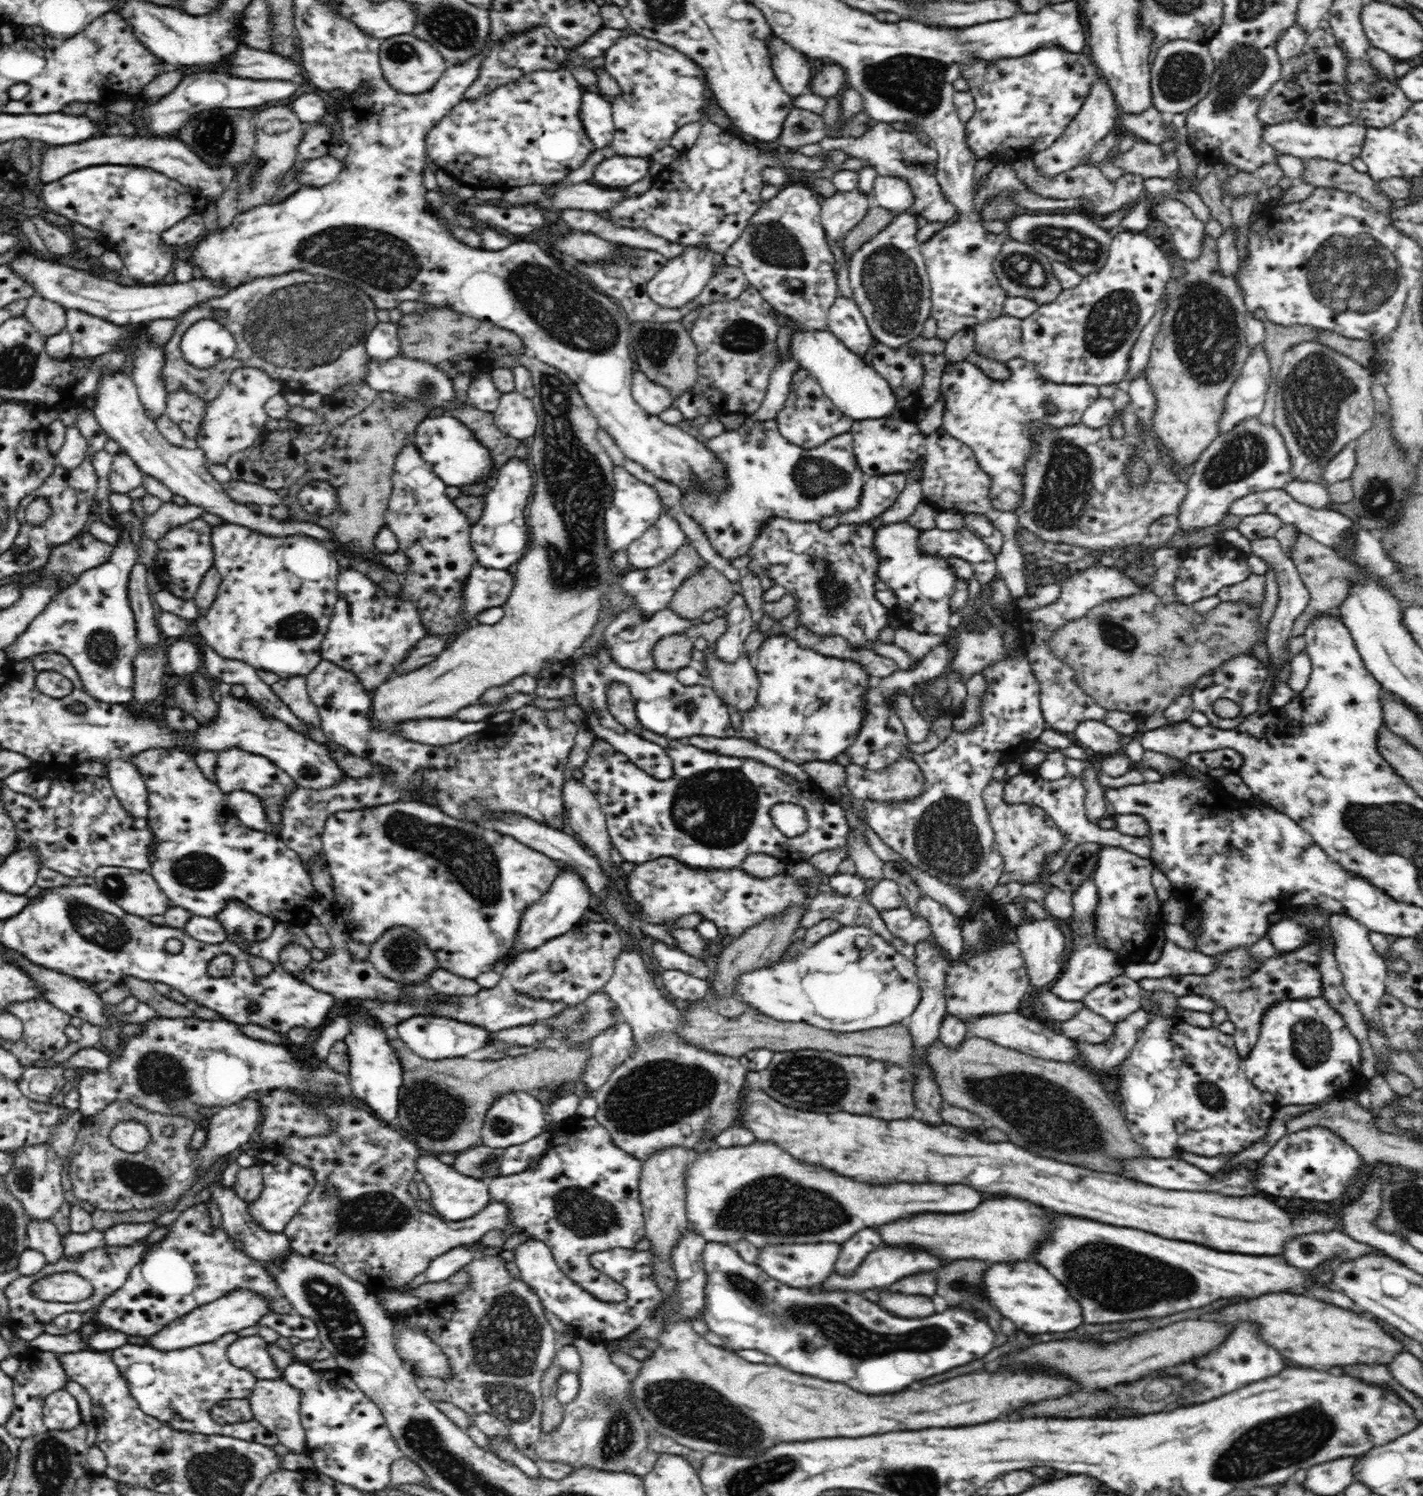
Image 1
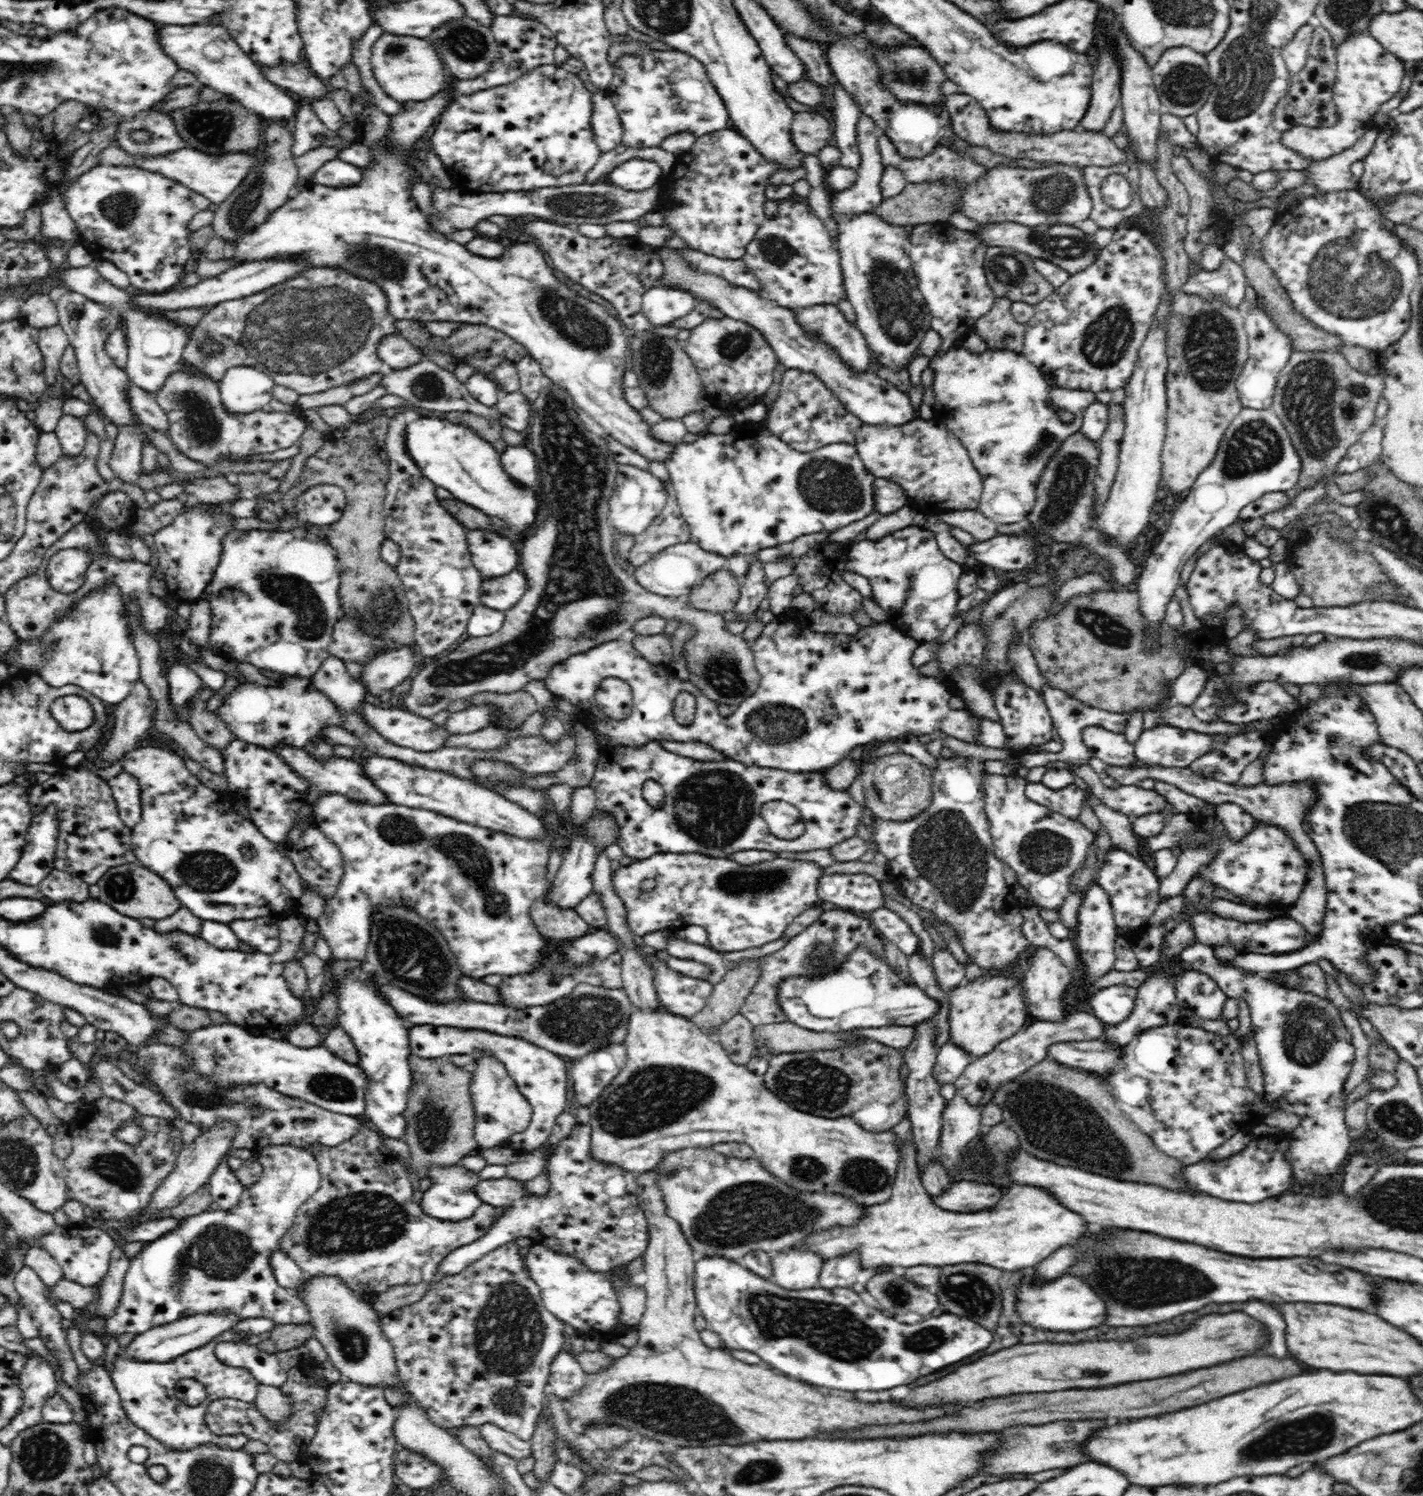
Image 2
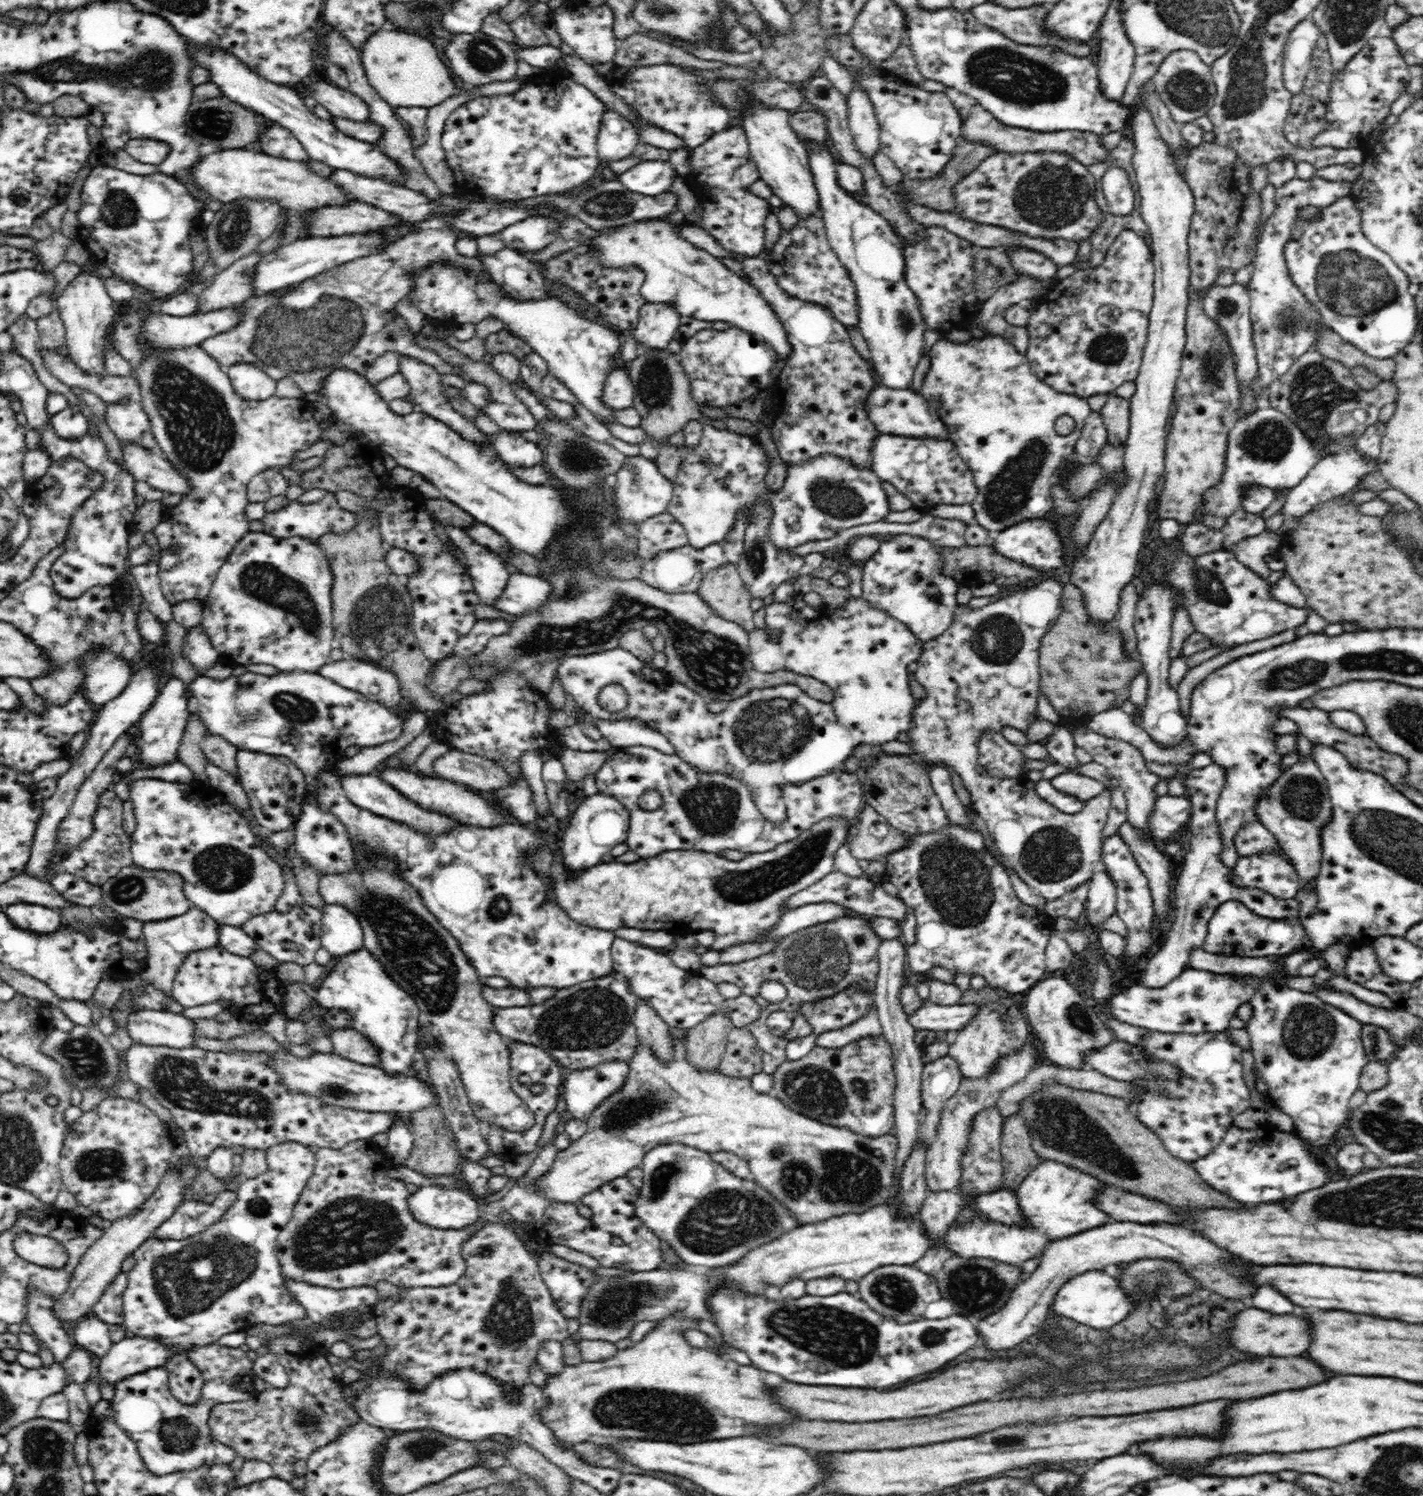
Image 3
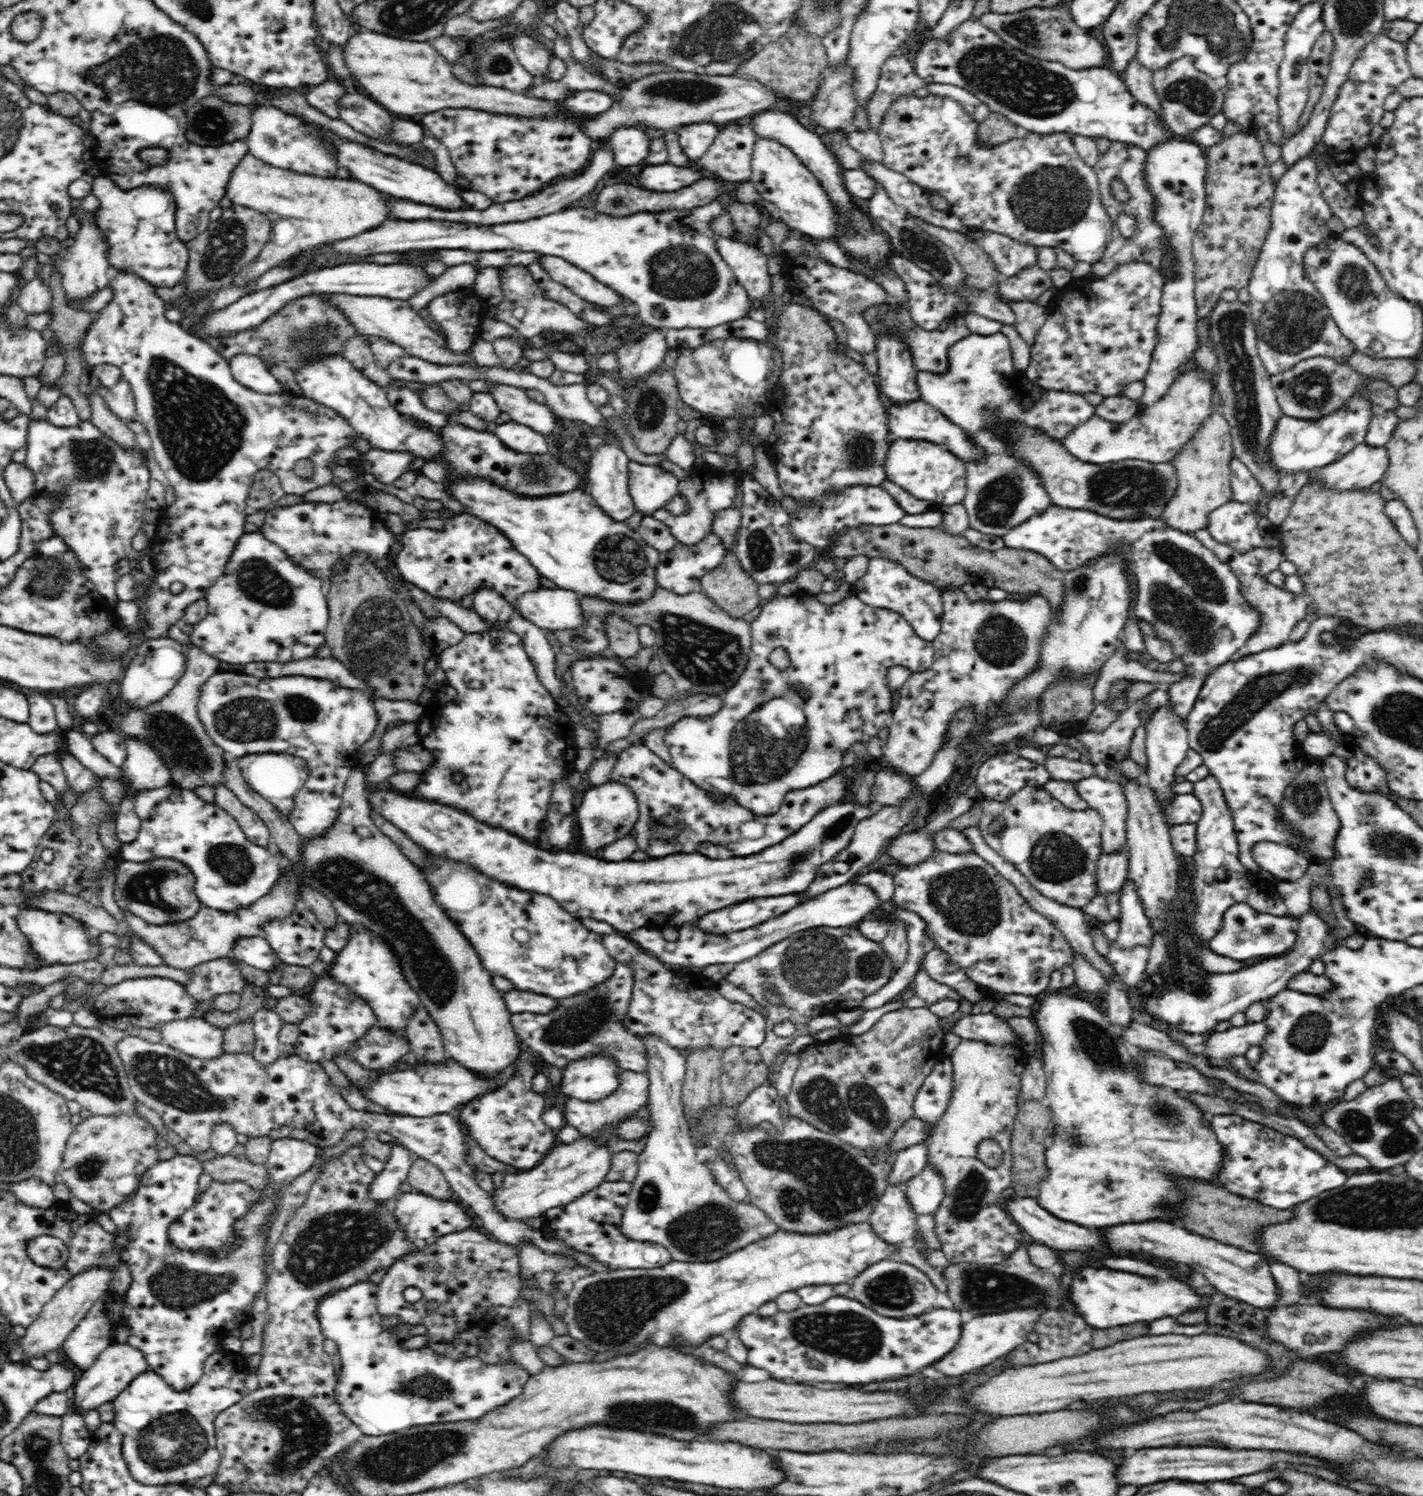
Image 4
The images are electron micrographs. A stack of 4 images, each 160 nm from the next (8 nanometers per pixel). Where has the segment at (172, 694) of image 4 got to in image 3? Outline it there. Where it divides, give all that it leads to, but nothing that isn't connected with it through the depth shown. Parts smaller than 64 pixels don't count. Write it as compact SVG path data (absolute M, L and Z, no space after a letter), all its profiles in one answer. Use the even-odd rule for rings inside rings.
M200 626L189 629L181 652L183 658L193 666L198 677L204 676L205 672L220 660L218 651L212 647L208 635Z

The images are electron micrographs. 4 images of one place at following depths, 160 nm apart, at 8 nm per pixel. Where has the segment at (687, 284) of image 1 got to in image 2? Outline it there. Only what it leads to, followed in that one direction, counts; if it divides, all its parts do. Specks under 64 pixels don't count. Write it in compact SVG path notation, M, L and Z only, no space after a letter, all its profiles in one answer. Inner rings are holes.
M654 277L653 285L643 294L642 313L652 328L660 328L690 314L695 305L692 293L662 287L659 277Z

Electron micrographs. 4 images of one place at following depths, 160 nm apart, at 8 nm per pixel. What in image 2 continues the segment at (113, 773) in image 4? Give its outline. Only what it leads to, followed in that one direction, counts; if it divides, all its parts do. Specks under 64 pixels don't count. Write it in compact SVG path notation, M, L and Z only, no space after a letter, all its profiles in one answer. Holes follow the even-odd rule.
M152 746L142 747L140 749L131 750L125 754L121 760L123 770L133 774L140 785L140 804L142 805L140 822L131 828L132 848L131 852L135 856L135 862L144 868L165 878L174 890L177 899L186 906L188 910L192 910L194 916L202 918L204 921L220 922L221 924L232 924L234 920L250 920L253 918L262 918L264 916L272 916L272 918L282 919L282 914L298 915L298 898L302 892L301 876L296 870L292 859L285 857L282 852L276 848L276 845L266 838L258 827L246 817L238 813L230 801L223 799L223 794L218 793L214 789L206 787L200 780L192 776L184 765L184 760L174 752L168 752L162 748Z

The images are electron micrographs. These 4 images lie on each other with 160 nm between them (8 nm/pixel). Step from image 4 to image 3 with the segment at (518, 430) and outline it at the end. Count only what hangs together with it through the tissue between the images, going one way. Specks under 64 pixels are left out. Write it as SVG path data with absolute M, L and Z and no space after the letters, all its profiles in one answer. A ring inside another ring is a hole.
M499 428L492 436L492 444L499 458L508 465L529 468L543 463L544 453L541 446L528 441L522 432Z

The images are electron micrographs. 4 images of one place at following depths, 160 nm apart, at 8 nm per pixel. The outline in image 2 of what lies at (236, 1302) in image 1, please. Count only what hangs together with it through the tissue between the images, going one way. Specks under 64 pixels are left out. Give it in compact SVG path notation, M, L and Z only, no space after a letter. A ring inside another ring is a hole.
M224 1313L223 1315L206 1315L195 1314L188 1318L157 1326L142 1334L136 1335L134 1339L124 1348L120 1357L124 1359L132 1359L138 1362L156 1362L165 1363L186 1354L191 1350L196 1350L210 1340L214 1340L218 1334L234 1328L238 1322L238 1317L234 1317L234 1313Z

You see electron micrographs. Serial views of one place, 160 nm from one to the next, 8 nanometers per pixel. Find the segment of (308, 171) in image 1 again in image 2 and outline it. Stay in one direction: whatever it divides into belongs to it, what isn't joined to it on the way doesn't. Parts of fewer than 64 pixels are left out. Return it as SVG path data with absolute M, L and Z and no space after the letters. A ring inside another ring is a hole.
M339 158L324 163L314 175L313 182L332 188L354 186L360 184L363 179L363 171L360 167Z

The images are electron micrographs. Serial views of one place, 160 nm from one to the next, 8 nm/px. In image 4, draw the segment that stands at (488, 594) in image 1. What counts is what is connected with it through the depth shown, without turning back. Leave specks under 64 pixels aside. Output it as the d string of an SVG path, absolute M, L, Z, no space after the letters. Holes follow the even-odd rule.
M540 588L524 594L517 600L517 610L521 616L547 632L579 629L585 625L579 596L561 588Z

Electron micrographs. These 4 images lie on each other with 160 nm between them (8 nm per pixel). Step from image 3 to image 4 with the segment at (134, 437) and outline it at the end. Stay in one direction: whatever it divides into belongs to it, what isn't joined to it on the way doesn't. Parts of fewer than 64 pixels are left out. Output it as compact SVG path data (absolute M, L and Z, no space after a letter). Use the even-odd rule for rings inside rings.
M120 378L112 388L98 388L105 405L112 410L116 417L122 420L138 420L138 413L134 404L133 392L130 383Z

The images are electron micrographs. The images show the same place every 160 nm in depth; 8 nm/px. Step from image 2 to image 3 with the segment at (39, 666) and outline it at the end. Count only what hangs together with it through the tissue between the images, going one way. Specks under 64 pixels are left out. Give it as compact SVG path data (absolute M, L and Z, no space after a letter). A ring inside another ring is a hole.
M98 649L83 662L83 692L90 704L105 705L126 688L132 668L126 659L114 657L114 653Z

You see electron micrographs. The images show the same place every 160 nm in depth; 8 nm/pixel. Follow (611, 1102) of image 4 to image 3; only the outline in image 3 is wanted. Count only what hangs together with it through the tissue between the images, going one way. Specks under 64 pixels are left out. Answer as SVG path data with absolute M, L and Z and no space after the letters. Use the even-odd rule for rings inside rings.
M620 1061L600 1064L594 1069L588 1068L588 1070L572 1072L565 1079L563 1094L570 1118L587 1122L595 1108L598 1108L604 1100L624 1086L628 1074L630 1074L629 1064Z

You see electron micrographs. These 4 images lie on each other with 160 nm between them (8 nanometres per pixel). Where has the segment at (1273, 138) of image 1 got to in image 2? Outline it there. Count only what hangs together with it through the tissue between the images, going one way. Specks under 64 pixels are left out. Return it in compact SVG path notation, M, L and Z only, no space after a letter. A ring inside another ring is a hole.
M1354 34L1336 48L1335 81L1332 86L1333 102L1338 113L1334 126L1295 126L1281 133L1284 146L1295 150L1306 158L1316 161L1334 156L1352 146L1371 128L1370 120L1379 108L1394 99L1401 90L1401 82L1406 76L1405 62L1388 52L1378 40L1369 34Z

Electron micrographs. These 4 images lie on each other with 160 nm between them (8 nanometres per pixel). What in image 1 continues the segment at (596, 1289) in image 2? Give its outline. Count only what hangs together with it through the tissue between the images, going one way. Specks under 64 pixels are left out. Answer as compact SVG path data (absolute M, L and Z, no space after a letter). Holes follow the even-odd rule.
M530 1237L527 1242L514 1249L515 1262L520 1277L535 1290L548 1312L562 1320L577 1337L591 1343L605 1344L622 1339L638 1327L650 1324L650 1312L660 1302L660 1289L652 1279L652 1251L634 1249L610 1249L590 1255L594 1268L607 1274L612 1281L622 1285L626 1298L620 1302L604 1302L584 1290L575 1280L564 1274L557 1265L546 1243Z

